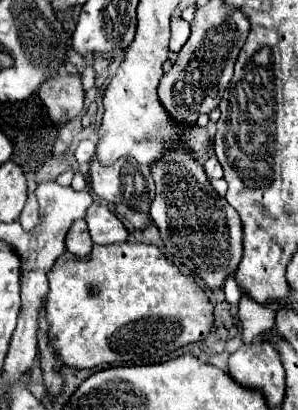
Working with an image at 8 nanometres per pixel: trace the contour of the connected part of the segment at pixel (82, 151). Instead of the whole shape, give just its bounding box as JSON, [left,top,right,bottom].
[75,140,91,166]

